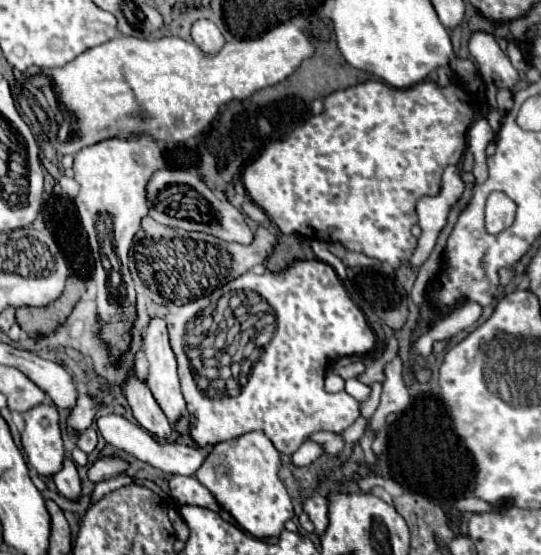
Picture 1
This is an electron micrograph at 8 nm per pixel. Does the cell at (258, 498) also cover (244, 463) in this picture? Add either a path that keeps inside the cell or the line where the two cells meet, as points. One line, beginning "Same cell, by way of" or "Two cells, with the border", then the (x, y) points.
Same cell, by way of (269, 486)

